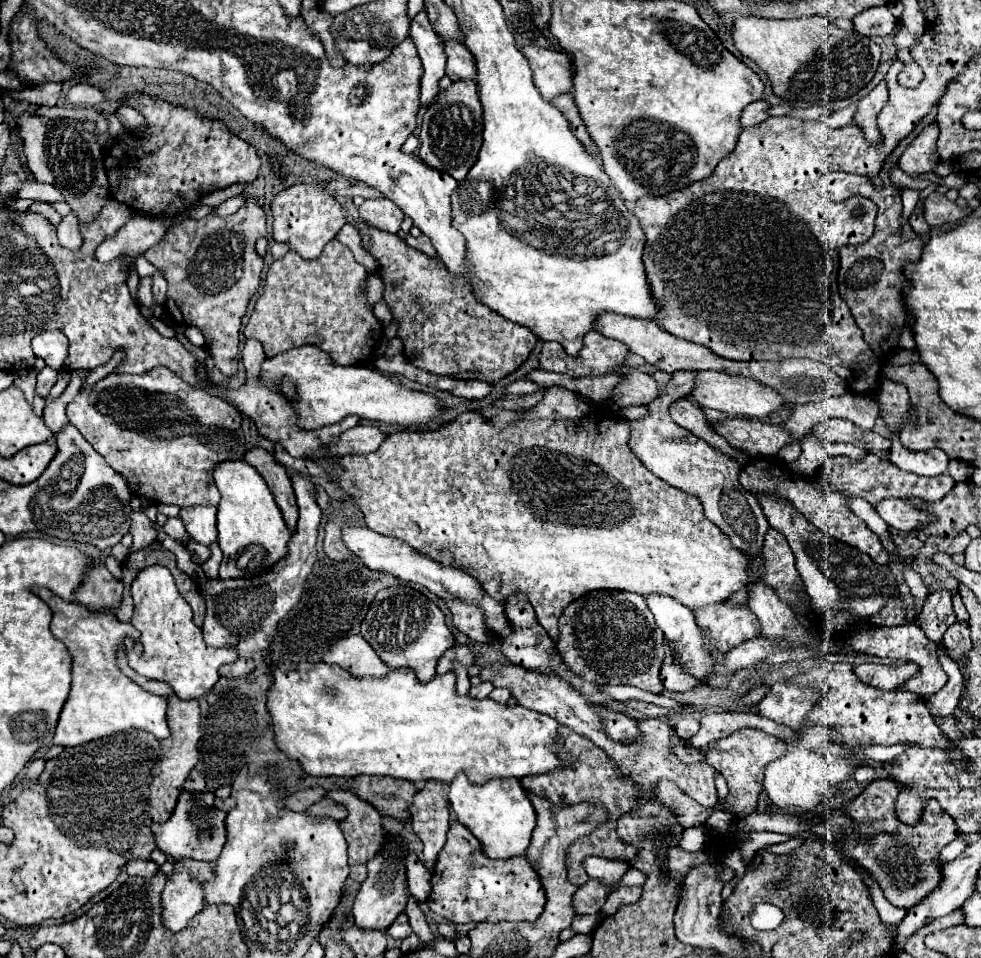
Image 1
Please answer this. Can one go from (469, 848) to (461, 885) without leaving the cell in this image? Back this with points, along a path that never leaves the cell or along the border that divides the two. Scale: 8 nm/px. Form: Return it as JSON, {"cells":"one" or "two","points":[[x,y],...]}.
{"cells":"one","points":[[465,857]]}

